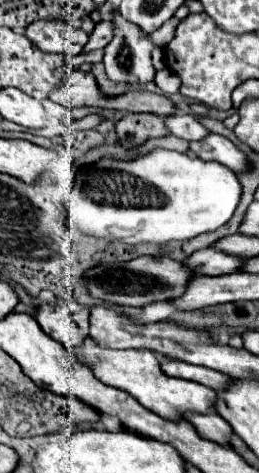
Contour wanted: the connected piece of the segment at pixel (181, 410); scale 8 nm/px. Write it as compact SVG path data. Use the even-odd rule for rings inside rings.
M90 337L80 347L70 349L74 355L80 355L84 363L88 363L94 371L94 375L104 381L106 385L112 385L116 389L124 389L130 395L134 395L146 409L154 411L156 415L170 419L170 421L180 421L184 419L184 413L216 413L216 401L218 393L212 391L210 387L204 387L194 381L186 381L180 377L168 377L164 371L160 371L160 363L156 355L148 349L124 349L124 351L110 351L110 349L100 349Z

